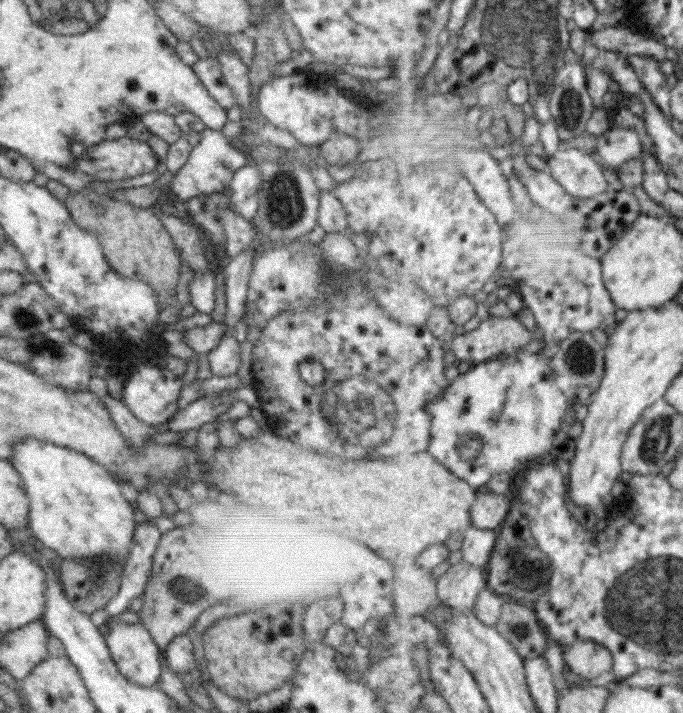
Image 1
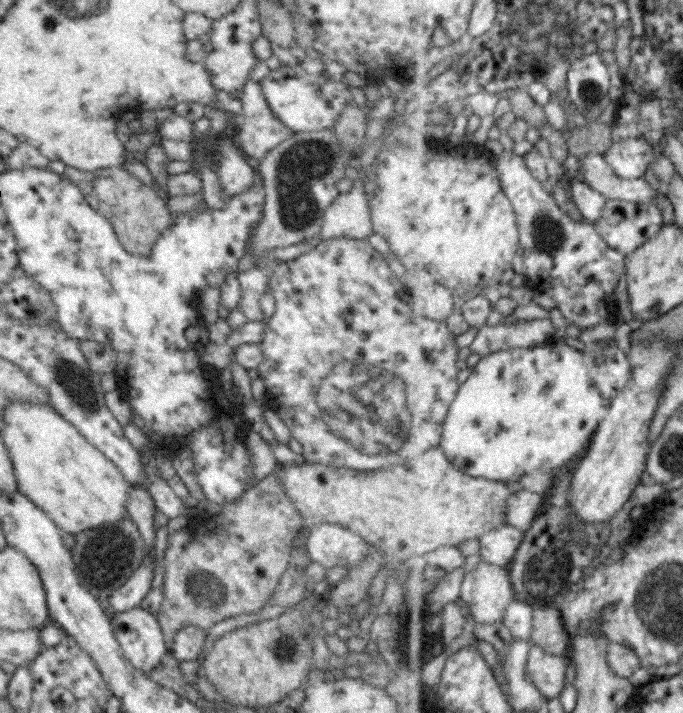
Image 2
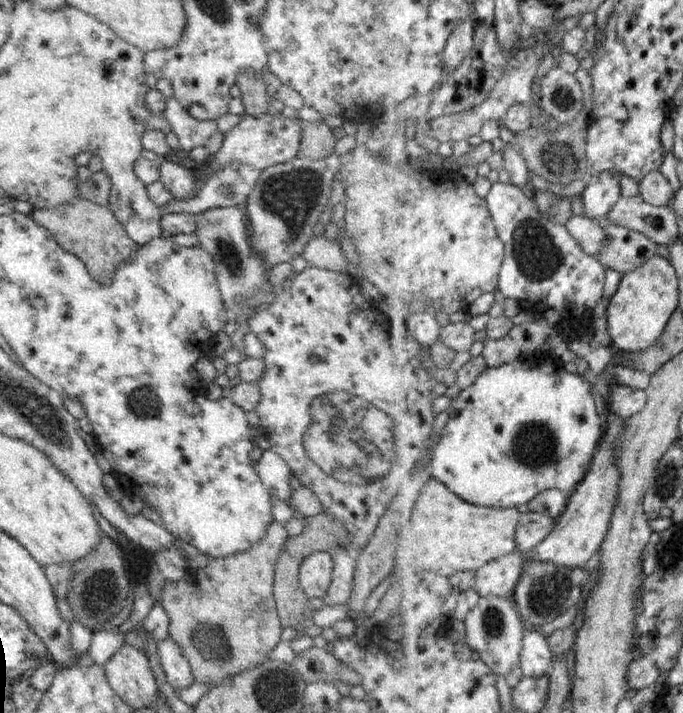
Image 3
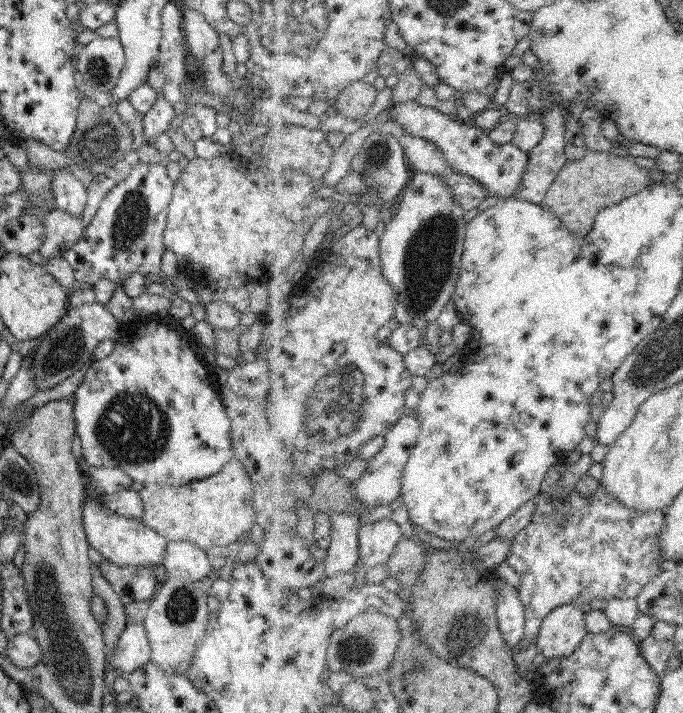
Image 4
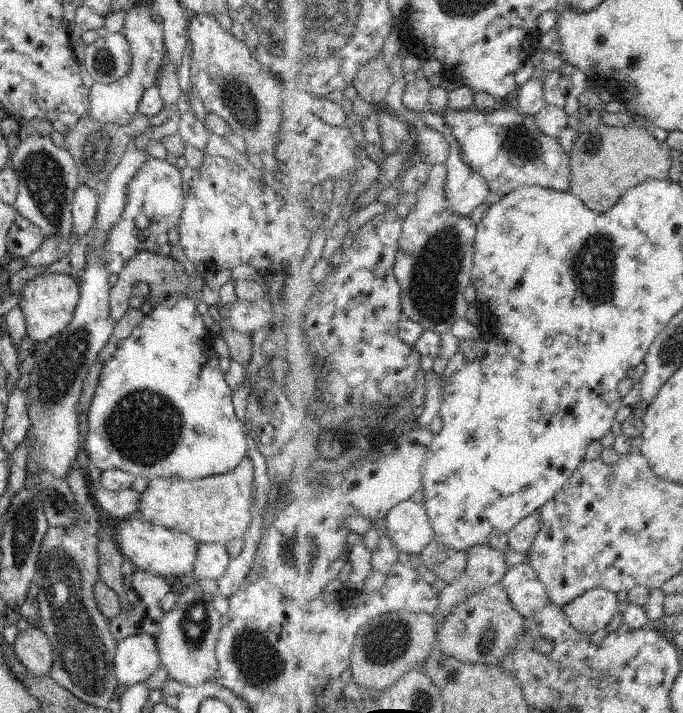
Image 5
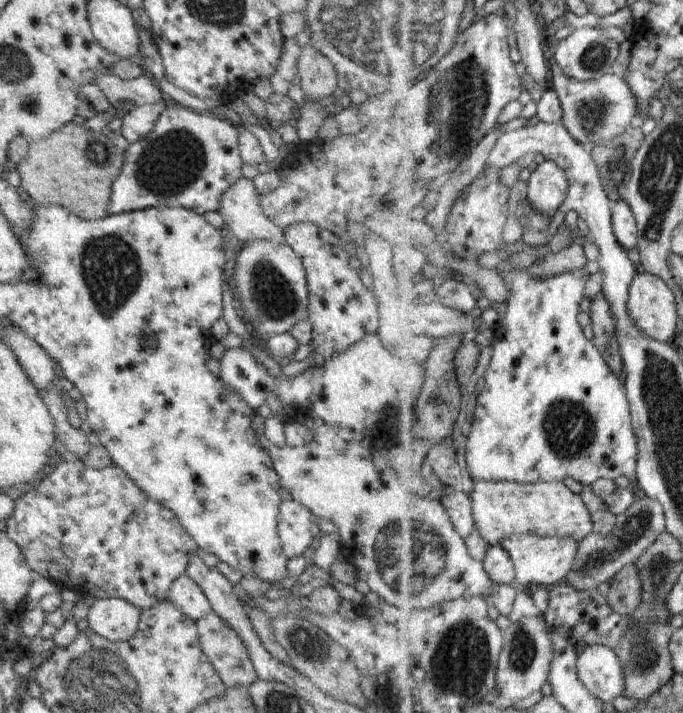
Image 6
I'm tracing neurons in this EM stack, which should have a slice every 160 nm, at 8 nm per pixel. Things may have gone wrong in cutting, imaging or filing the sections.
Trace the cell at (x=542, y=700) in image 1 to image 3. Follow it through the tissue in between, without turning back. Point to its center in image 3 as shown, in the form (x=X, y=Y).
(x=532, y=695)

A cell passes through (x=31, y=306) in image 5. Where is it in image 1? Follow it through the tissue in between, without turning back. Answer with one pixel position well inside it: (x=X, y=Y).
(x=646, y=269)

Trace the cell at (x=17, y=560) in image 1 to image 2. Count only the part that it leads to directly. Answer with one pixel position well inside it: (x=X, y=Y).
(x=6, y=593)

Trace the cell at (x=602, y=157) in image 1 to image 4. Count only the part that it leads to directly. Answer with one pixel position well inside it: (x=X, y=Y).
(x=67, y=195)

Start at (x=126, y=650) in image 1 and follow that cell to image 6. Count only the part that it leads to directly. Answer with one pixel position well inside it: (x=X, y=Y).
(x=114, y=620)

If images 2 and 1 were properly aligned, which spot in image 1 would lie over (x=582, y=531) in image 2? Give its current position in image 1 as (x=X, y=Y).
(x=571, y=533)

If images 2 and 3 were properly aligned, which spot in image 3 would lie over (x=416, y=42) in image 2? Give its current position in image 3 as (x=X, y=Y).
(x=384, y=72)

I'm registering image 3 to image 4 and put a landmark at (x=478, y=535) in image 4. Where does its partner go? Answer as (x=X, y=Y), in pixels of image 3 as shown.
(x=205, y=568)

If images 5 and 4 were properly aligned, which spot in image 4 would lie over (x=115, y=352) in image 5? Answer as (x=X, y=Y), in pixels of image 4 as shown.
(x=95, y=353)

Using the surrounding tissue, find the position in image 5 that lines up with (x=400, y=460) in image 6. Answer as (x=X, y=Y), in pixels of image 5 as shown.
(x=305, y=454)

